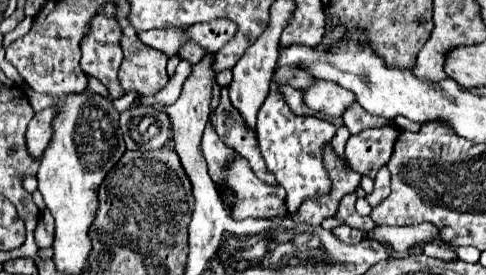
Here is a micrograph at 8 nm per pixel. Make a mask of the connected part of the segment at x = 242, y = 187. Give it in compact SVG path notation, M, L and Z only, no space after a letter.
M208 124L204 130L204 140L202 140L202 152L204 160L208 164L208 172L216 184L216 190L222 198L230 196L232 206L230 206L230 216L232 218L284 218L288 216L288 210L284 208L284 188L282 186L268 186L262 180L258 180L248 164L236 150L228 148L220 136L216 136L214 128Z

